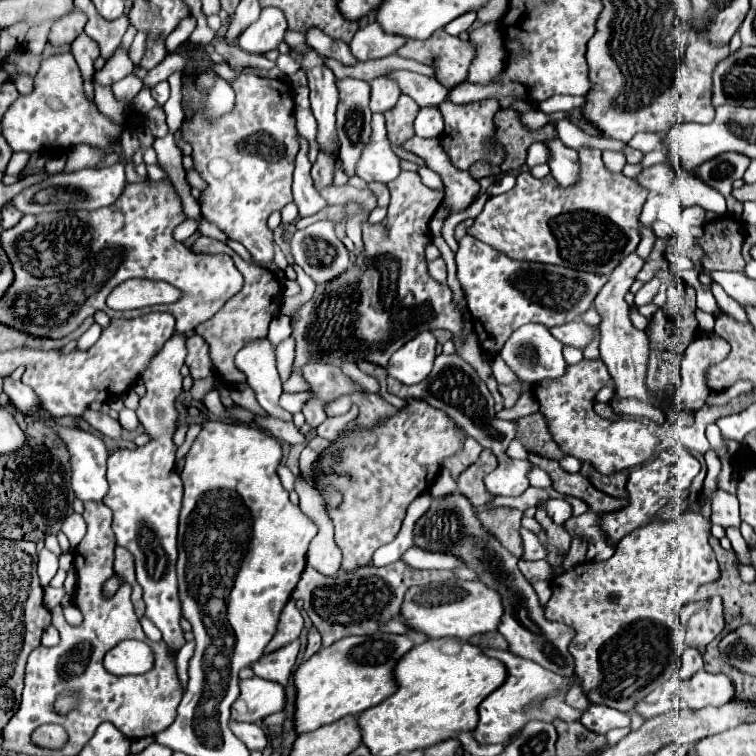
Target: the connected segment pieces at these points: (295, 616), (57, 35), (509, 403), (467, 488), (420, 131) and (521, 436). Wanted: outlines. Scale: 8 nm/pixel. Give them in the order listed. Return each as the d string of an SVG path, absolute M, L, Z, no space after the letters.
M290 598L290 602L284 606L282 614L280 614L280 620L278 620L278 630L274 632L274 638L270 640L270 644L266 646L266 652L272 652L272 650L278 650L282 646L286 646L288 642L296 640L300 636L300 630L302 630L302 614L300 610L296 608L296 602L294 598Z
M80 10L66 14L64 18L60 18L52 24L50 34L48 34L48 44L50 46L64 46L64 44L74 42L82 34L84 24L86 24L86 16Z
M519 380L514 384L508 384L508 386L498 386L498 390L500 390L502 398L504 398L504 408L512 408L523 393L522 381Z
M482 450L480 458L456 478L458 492L468 496L472 506L476 506L476 508L484 506L486 502L490 502L494 498L484 486L484 476L490 474L496 466L498 466L498 460L494 458L494 454L490 450Z
M422 108L414 120L414 134L420 138L438 138L444 130L444 118L438 108Z
M542 414L516 418L514 424L516 424L516 440L520 440L528 450L554 460L560 460L564 456L564 452L552 444L552 438L546 430L546 420L542 418Z

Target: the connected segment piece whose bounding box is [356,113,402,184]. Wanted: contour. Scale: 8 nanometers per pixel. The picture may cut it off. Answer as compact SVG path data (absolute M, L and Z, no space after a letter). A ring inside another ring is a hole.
M384 114L372 115L372 140L364 148L362 158L358 160L356 174L366 182L390 182L398 178L402 172L400 158L390 148L390 142L386 140L386 124Z

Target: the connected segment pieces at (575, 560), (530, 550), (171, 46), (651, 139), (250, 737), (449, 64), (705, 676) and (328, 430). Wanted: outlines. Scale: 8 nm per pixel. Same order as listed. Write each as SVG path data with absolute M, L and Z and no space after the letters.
M572 538L572 546L568 556L564 558L564 570L572 568L574 564L580 564L586 560L586 542L582 538Z
M522 528L520 530L520 536L522 536L522 548L524 548L524 554L522 554L522 560L542 560L546 558L546 548L542 546L542 542L538 540L538 536L534 536L530 530Z
M190 16L188 18L182 18L182 22L168 34L168 38L166 38L166 50L168 52L174 52L178 46L182 46L190 38L194 26L196 26L196 20L194 18L190 18Z
M636 134L630 142L628 142L628 146L632 146L632 148L636 148L636 150L640 150L640 152L652 152L652 150L656 150L656 148L660 148L662 146L662 134Z
M230 718L230 730L236 738L240 738L248 746L248 750L264 750L266 734L260 726L248 724L248 722L234 722Z
M444 30L432 34L428 40L408 40L396 54L418 60L422 64L433 64L435 78L447 89L466 80L474 48L470 42L450 36Z
M706 670L696 672L684 680L684 686L674 696L674 702L682 708L702 710L706 706L722 706L730 702L734 694L732 680L724 674L708 674Z
M348 414L348 416L344 416L344 418L342 418L342 416L340 416L340 418L328 418L322 426L316 428L316 434L332 442L334 438L338 438L340 430L344 428L344 422L348 422L350 418L352 418L352 414Z

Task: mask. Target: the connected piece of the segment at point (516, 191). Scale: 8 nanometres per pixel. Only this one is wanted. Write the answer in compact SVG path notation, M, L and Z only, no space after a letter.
M594 148L578 150L584 158L584 178L570 188L560 188L552 176L534 178L530 172L520 172L516 176L516 186L504 194L490 196L484 210L476 218L474 226L468 230L474 238L502 250L510 258L530 260L542 264L560 264L566 268L594 272L608 276L628 254L632 254L640 242L640 212L646 202L648 192L632 178L624 174L610 172L602 162L602 152Z

